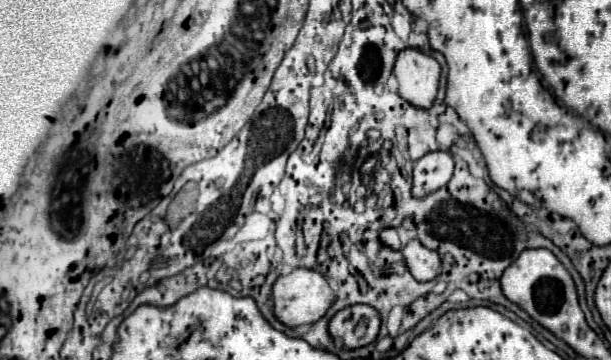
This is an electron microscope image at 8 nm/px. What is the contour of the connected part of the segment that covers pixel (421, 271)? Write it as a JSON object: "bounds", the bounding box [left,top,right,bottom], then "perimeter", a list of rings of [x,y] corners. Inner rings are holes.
{"bounds":[403,249,441,281],"perimeter":[[[403,249],[403,257],[417,281],[431,281],[441,269],[441,259],[431,249]]]}

